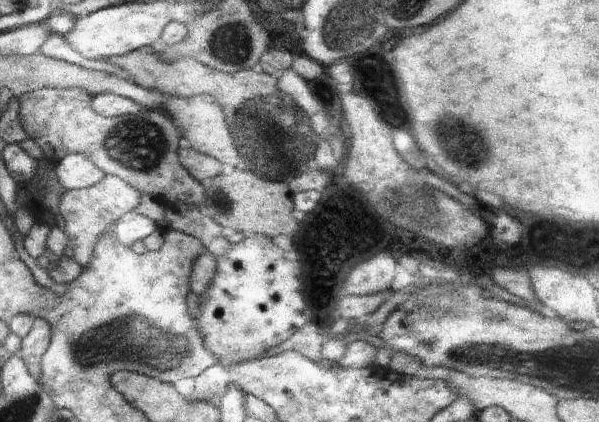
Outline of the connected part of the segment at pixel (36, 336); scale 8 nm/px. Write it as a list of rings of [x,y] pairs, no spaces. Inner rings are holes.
[[[36,318],[33,321],[29,334],[22,338],[22,348],[18,356],[23,359],[26,367],[29,368],[31,376],[42,382],[41,356],[47,350],[51,336],[51,327],[45,319]]]

